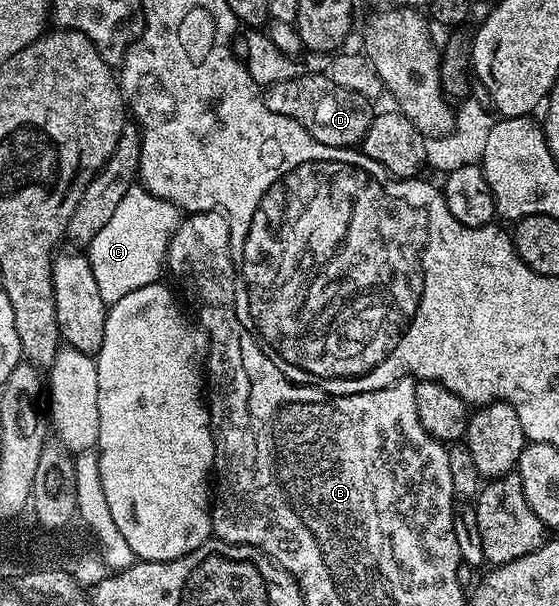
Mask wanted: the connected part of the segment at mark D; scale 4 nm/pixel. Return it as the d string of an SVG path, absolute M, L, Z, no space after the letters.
M304 74L286 82L274 83L265 87L262 99L272 112L288 116L288 120L296 120L296 124L320 140L320 144L329 146L357 147L376 113L375 107L370 107L373 106L371 99L348 92L348 88L340 88L326 74Z

